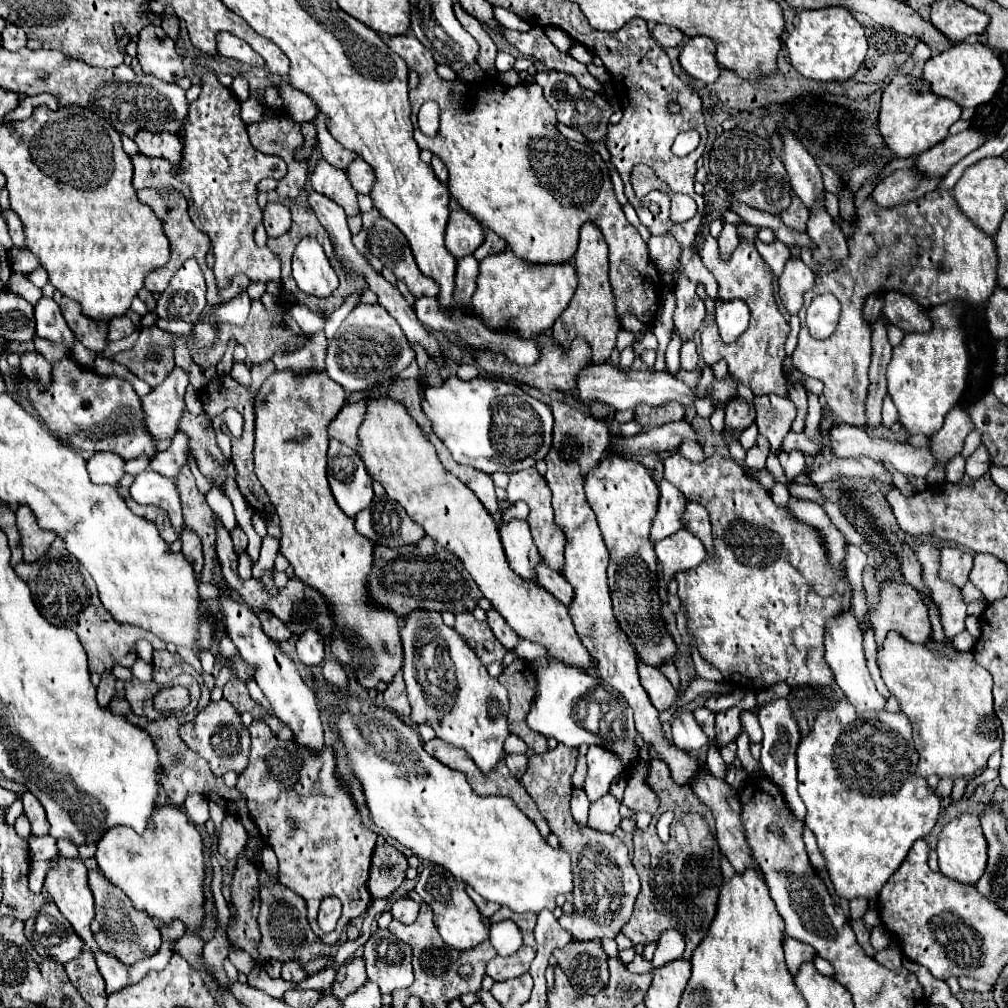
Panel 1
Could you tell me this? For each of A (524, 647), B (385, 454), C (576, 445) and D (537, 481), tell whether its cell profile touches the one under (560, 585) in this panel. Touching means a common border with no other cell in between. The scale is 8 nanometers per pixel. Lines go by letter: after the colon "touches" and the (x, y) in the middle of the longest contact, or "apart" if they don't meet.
A: apart
B: touches (551, 593)
C: touches (570, 584)
D: touches (549, 566)

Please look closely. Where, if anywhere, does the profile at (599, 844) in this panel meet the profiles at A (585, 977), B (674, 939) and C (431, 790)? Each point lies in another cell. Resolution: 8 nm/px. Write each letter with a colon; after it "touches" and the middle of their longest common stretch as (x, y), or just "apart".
A: touches (586, 939)
B: apart
C: touches (570, 866)

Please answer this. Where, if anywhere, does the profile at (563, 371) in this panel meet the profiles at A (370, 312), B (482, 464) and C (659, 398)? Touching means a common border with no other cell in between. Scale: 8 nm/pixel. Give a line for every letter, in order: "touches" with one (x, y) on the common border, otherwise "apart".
A: apart
B: touches (498, 376)
C: touches (577, 374)

